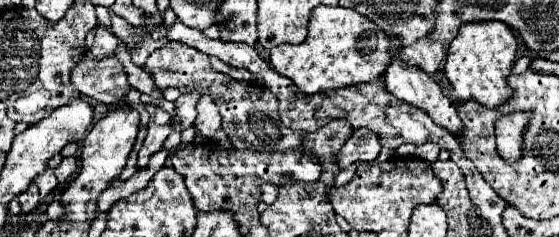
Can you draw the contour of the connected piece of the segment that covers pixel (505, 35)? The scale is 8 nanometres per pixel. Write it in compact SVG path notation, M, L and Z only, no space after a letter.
M481 21L461 25L459 35L451 41L445 59L445 77L451 83L451 99L455 103L477 101L489 109L503 107L515 93L507 83L515 57L517 57L517 39L505 23Z

